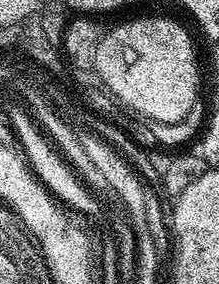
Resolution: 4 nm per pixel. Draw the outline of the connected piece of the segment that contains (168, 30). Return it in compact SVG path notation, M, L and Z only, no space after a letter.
M134 18L131 22L117 23L118 31L99 42L97 68L108 83L108 88L116 91L116 96L124 99L122 104L127 111L152 120L171 122L182 114L188 118L193 105L200 100L198 94L198 54L194 51L194 42L190 34L178 22L170 18Z

